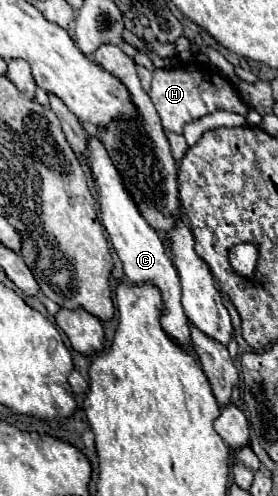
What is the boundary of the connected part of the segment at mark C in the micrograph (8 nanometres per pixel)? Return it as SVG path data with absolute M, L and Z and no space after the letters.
M88 135L86 143L88 143L88 167L94 175L96 185L98 185L98 203L100 203L100 213L102 213L102 225L110 235L110 241L114 245L116 255L124 263L126 277L132 283L152 281L160 287L162 299L164 299L164 309L166 309L166 313L162 315L162 327L176 343L188 345L190 343L188 317L184 315L184 309L180 305L180 279L176 275L176 269L172 267L172 259L168 255L168 249L164 247L160 235L142 217L140 209L136 207L132 195L128 193L128 189L122 181L120 171L114 167L112 159L108 157L104 143L94 135Z

